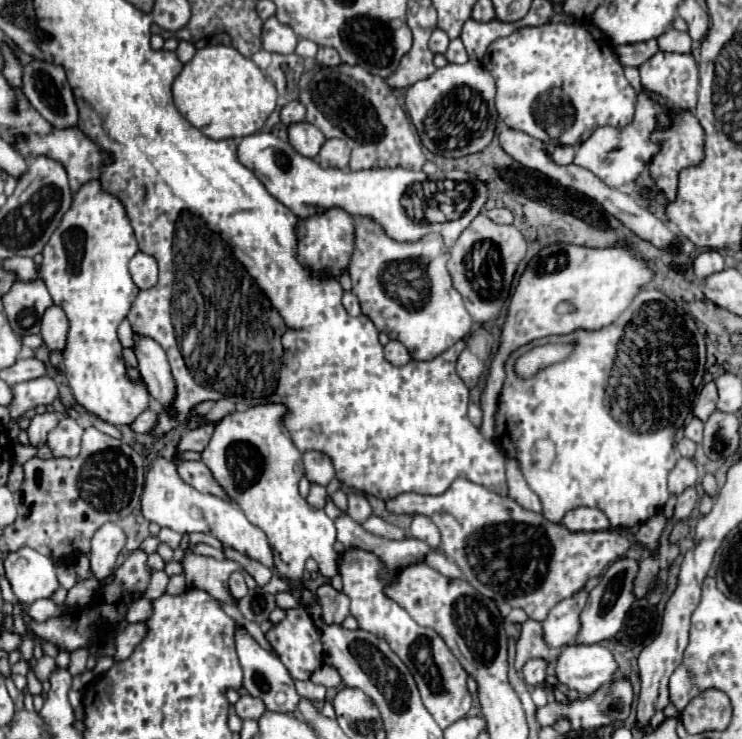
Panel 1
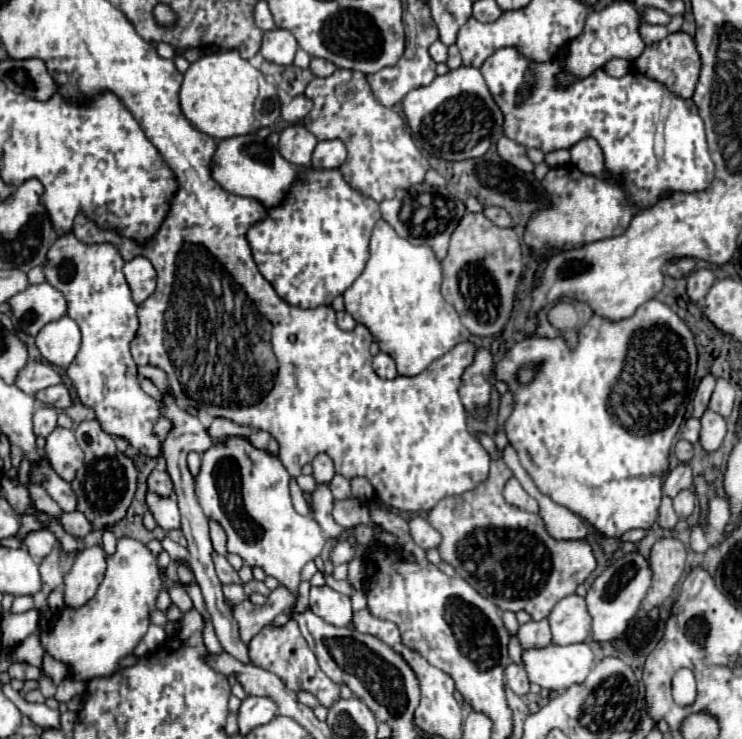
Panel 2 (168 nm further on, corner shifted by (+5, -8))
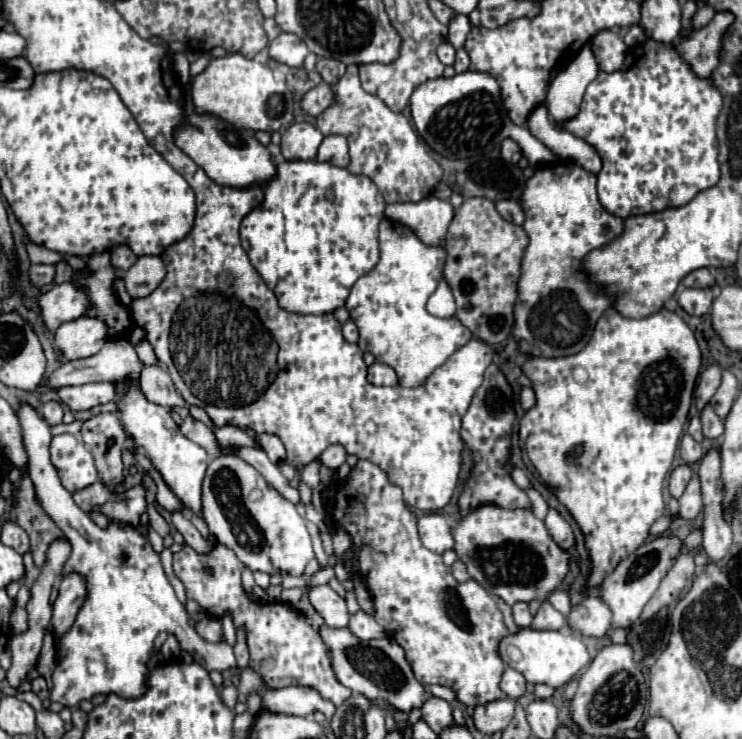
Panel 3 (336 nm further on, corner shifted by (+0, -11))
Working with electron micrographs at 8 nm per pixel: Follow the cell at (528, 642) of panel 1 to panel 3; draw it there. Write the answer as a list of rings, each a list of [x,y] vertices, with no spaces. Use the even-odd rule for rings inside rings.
[[[543,601],[541,607],[539,607],[539,611],[533,617],[531,627],[533,629],[541,629],[541,631],[543,629],[555,629],[557,631],[557,629],[565,627],[565,621],[567,621],[567,617],[563,613],[559,613],[557,609],[553,609],[549,601]]]

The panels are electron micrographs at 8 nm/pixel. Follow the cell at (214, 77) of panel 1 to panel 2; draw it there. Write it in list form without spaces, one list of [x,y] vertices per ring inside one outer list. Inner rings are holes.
[[[234,50],[206,54],[190,64],[180,86],[180,108],[194,128],[216,140],[250,134],[258,126],[270,126],[280,118],[276,88]]]

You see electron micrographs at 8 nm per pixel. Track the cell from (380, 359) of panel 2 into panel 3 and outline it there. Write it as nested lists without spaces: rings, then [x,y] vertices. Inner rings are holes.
[[[373,363],[371,367],[369,367],[369,375],[367,375],[367,379],[369,379],[369,383],[373,383],[373,385],[397,385],[397,375],[395,375],[395,371],[389,367],[389,365],[385,365],[385,363]]]

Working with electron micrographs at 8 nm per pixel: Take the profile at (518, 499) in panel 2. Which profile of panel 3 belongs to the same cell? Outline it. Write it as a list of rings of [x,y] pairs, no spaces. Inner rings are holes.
[[[491,363],[485,371],[485,381],[475,391],[473,401],[463,417],[463,429],[461,439],[467,449],[473,453],[473,469],[469,481],[463,483],[463,491],[459,495],[459,515],[467,515],[471,507],[479,507],[482,504],[493,503],[507,509],[529,509],[531,501],[523,489],[519,489],[509,471],[507,461],[510,457],[511,435],[515,425],[515,403],[513,403],[513,389],[507,383],[501,369]]]

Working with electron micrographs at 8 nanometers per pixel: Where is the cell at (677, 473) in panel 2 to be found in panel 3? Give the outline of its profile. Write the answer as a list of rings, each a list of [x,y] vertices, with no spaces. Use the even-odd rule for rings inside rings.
[[[689,465],[675,467],[673,473],[671,473],[671,477],[669,477],[669,493],[675,499],[679,499],[683,495],[683,491],[685,491],[685,487],[687,487],[687,483],[689,483],[691,477],[693,477],[693,471],[691,471]]]

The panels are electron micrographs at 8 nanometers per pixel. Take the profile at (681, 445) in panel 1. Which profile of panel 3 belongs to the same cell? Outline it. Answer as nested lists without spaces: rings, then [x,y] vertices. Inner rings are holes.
[[[685,433],[681,439],[681,445],[679,445],[679,455],[685,463],[697,463],[705,453],[703,453],[701,443],[697,443],[695,439],[691,439],[691,435]]]

